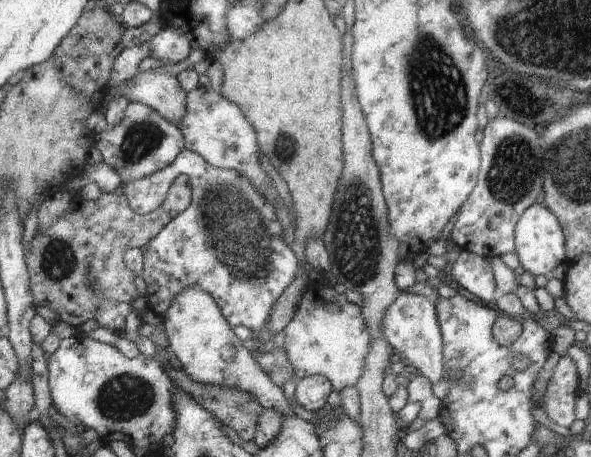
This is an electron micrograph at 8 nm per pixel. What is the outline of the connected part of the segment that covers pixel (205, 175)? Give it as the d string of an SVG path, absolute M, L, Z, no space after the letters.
M186 148L178 154L170 166L150 176L124 183L119 191L126 197L133 211L136 210L138 214L149 213L156 210L166 200L170 185L175 178L182 175L189 178L190 206L177 214L144 248L141 275L146 283L144 297L148 309L163 320L174 296L191 286L198 286L215 300L230 326L242 325L252 329L256 335L261 334L269 318L270 308L275 303L272 292L266 286L265 274L276 274L278 282L275 284L278 287L288 286L286 282L290 282L290 278L298 274L301 268L295 252L282 237L282 226L276 217L275 208L254 190L246 177L240 176L236 171L213 167L199 154Z

